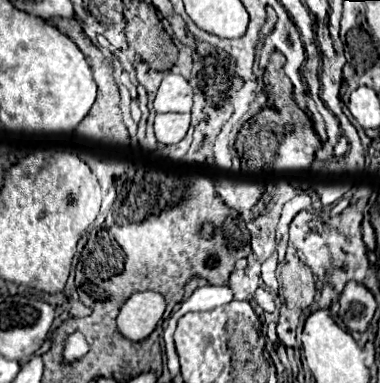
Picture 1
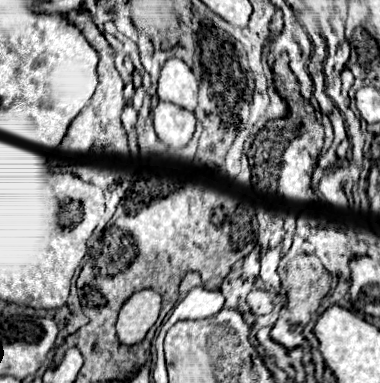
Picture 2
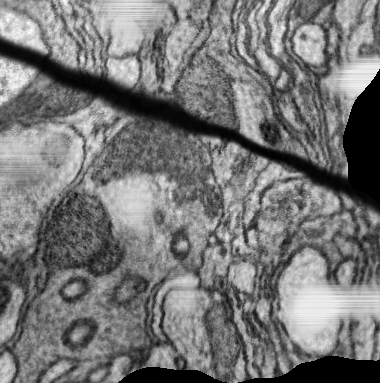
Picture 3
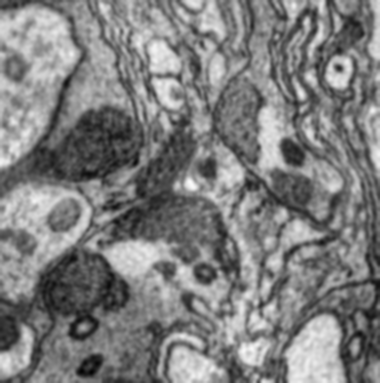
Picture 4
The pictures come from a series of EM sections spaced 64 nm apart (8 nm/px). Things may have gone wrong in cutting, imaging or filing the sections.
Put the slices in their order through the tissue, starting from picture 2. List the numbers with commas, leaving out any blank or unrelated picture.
2, 1, 3, 4

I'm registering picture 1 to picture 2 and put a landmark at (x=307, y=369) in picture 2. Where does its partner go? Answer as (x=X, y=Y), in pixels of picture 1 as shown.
(x=301, y=370)

